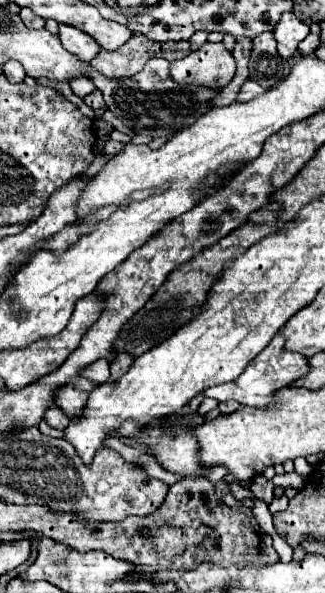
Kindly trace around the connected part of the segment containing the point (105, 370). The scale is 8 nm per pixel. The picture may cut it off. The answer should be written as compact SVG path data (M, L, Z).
M99 359L99 361L91 363L87 369L83 369L81 375L95 381L95 383L107 383L109 381L109 361Z

